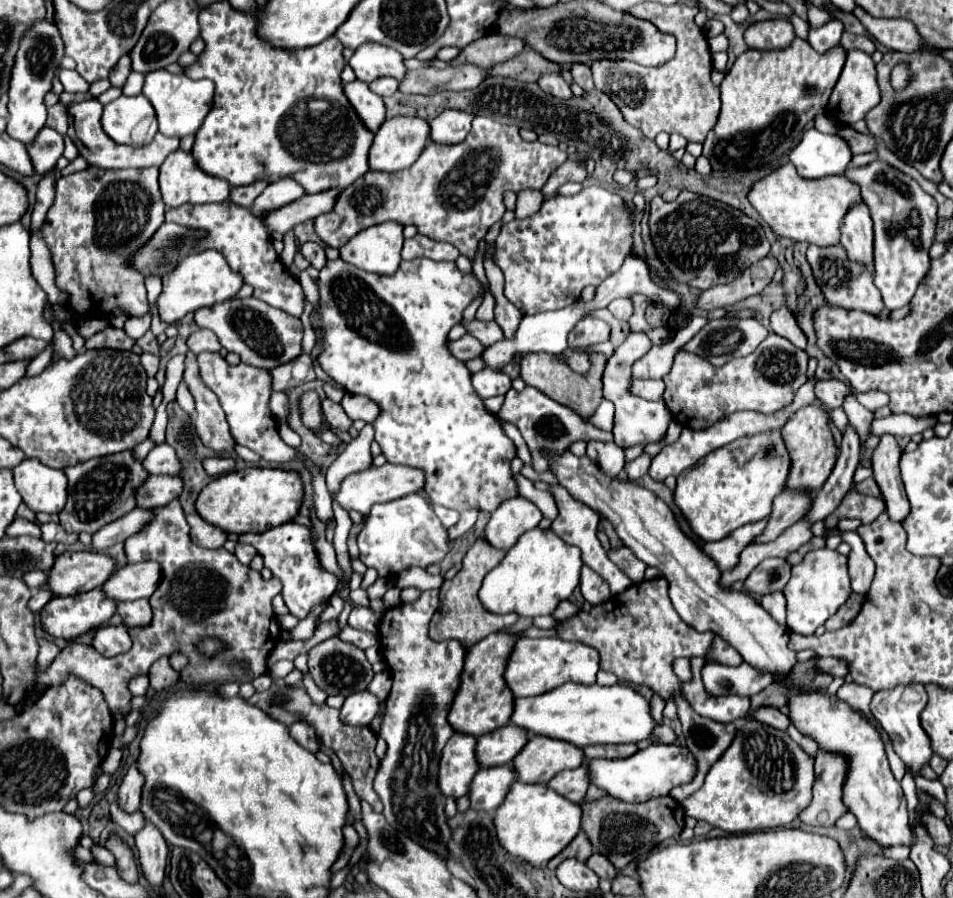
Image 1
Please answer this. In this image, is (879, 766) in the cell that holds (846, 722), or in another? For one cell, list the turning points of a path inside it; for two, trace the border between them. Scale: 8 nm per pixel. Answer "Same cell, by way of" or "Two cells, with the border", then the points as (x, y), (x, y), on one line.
Same cell, by way of (843, 739)

